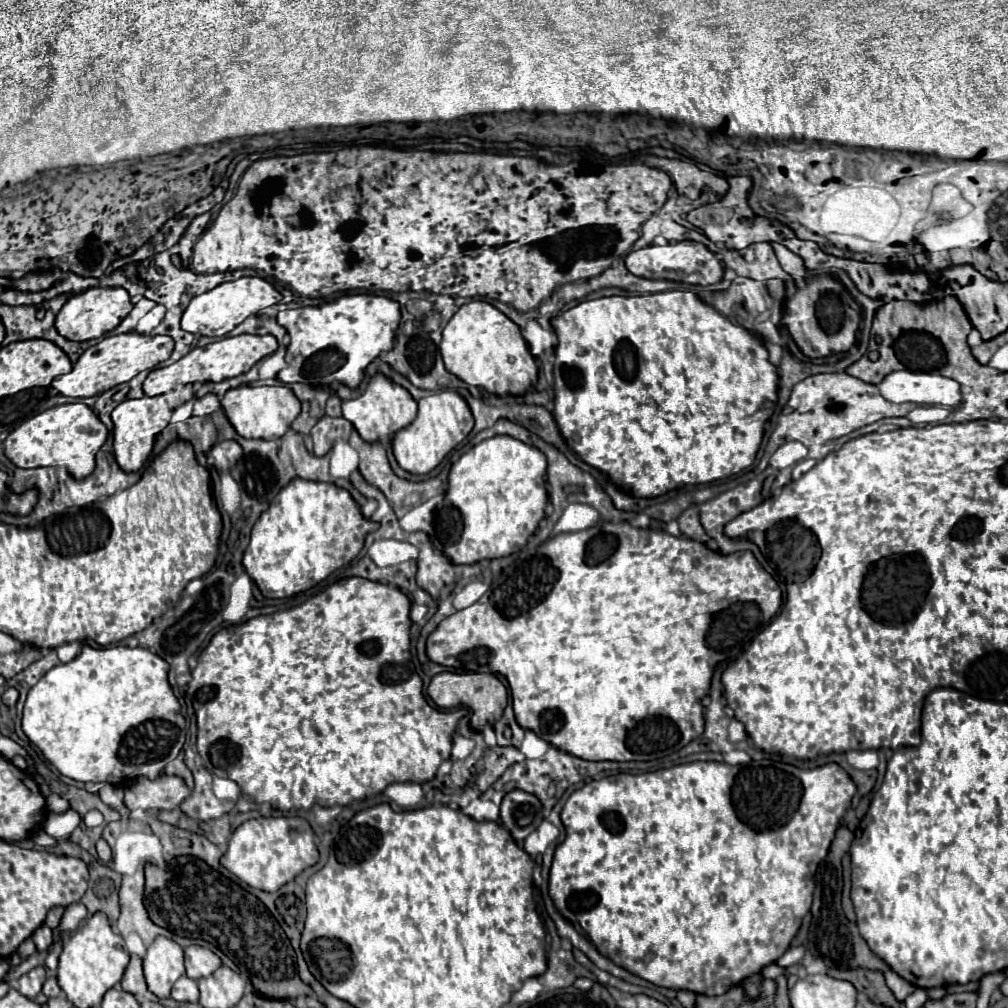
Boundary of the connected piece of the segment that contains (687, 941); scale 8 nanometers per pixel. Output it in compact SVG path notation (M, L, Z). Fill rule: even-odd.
M758 760L744 766L730 766L724 762L690 762L646 774L616 774L602 780L592 780L580 790L572 792L562 808L566 840L558 844L554 852L550 868L550 898L568 922L582 928L582 932L590 938L602 956L610 958L614 964L626 968L628 972L656 986L690 990L694 994L706 996L722 996L742 980L760 974L764 966L776 962L788 950L802 924L802 918L812 906L818 864L826 858L840 818L850 808L854 794L856 784L838 764L800 770L796 766L774 760Z

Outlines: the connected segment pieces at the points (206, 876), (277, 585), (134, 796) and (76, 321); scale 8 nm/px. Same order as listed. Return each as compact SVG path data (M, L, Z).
M180 856L168 868L148 864L144 904L154 924L168 928L176 936L210 942L228 958L232 956L236 966L248 972L254 990L264 998L296 1000L298 996L310 996L310 986L298 978L296 956L282 926L250 894L248 886L228 870L218 872L194 856Z
M294 478L284 486L252 528L244 568L266 598L288 598L314 588L340 566L352 562L366 534L378 524L366 520L348 490L326 482Z
M160 776L156 780L136 778L132 786L126 788L124 804L130 810L154 808L154 810L174 810L182 800L190 796L184 780L178 776Z
M90 288L82 294L72 296L56 316L56 330L68 340L84 342L92 338L102 338L112 332L132 310L130 296L124 288Z

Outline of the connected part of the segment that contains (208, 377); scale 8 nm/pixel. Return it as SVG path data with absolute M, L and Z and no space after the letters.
M258 334L226 336L226 338L222 338L218 342L212 342L204 348L190 350L184 358L180 358L178 362L170 364L170 366L152 370L144 380L144 394L146 396L160 396L160 394L166 394L166 392L174 390L176 386L194 384L194 382L222 382L226 378L246 374L258 360L274 354L276 348L278 348L278 340L270 334L266 334L266 336L258 336Z

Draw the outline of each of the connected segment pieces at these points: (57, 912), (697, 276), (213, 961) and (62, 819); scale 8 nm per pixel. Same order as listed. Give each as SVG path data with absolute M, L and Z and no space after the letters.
M56 906L56 908L52 908L52 910L48 912L46 926L48 926L48 928L52 928L52 930L56 930L56 928L60 926L60 920L62 920L62 916L64 916L64 906Z
M678 242L678 244L666 244L666 246L646 246L642 250L634 250L626 256L626 268L640 278L654 278L654 280L674 280L674 282L686 282L686 284L698 284L708 286L716 284L724 276L724 266L712 254L704 244L698 242Z
M202 946L184 948L184 956L186 956L186 976L192 980L200 980L204 976L210 976L216 968L222 966L220 958Z
M68 810L66 814L50 814L48 816L48 828L44 828L52 838L68 838L72 832L74 832L74 828L80 824L80 816L78 816L78 812L74 812L74 810Z

